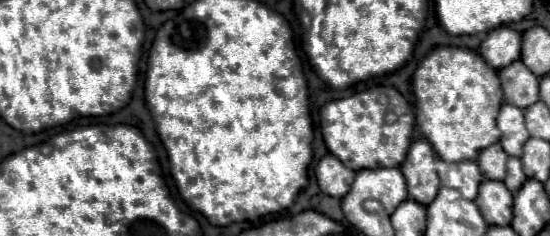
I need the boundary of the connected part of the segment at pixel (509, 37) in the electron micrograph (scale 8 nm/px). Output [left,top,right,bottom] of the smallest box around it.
[479,25,521,67]

